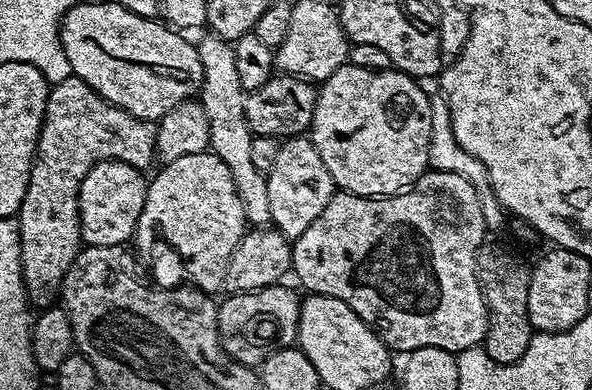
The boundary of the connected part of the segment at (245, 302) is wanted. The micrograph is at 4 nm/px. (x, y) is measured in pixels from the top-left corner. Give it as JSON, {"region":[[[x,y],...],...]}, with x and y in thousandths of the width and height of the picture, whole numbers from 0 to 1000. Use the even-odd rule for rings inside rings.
{"region":[[[480,731],[449,736],[439,746],[416,746],[412,756],[385,754],[378,777],[368,779],[370,790],[370,872],[392,921],[410,931],[416,941],[429,944],[453,921],[473,890],[490,890],[505,864],[505,782],[507,759],[498,759]]]}

